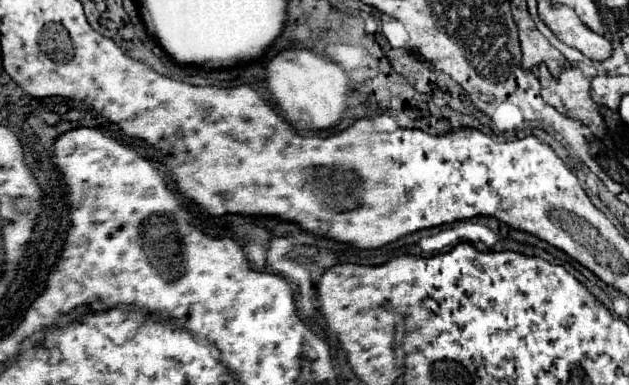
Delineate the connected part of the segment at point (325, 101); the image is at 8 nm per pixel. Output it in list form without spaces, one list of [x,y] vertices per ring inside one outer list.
[[[287,48],[281,50],[265,68],[267,90],[273,94],[277,106],[285,114],[287,122],[297,130],[323,130],[339,122],[341,112],[347,106],[349,78],[343,68],[311,50]]]

